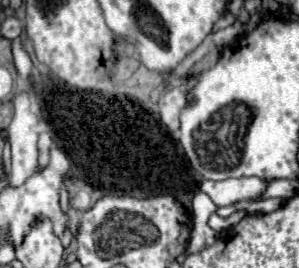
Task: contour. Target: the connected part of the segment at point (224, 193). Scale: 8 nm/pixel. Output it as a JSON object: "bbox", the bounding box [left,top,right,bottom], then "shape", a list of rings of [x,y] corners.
{"bbox":[200,177,266,207],"shape":[[[242,177],[242,179],[222,179],[222,181],[200,181],[200,191],[204,191],[218,207],[232,205],[244,199],[258,199],[266,189],[266,181],[260,177]]]}

